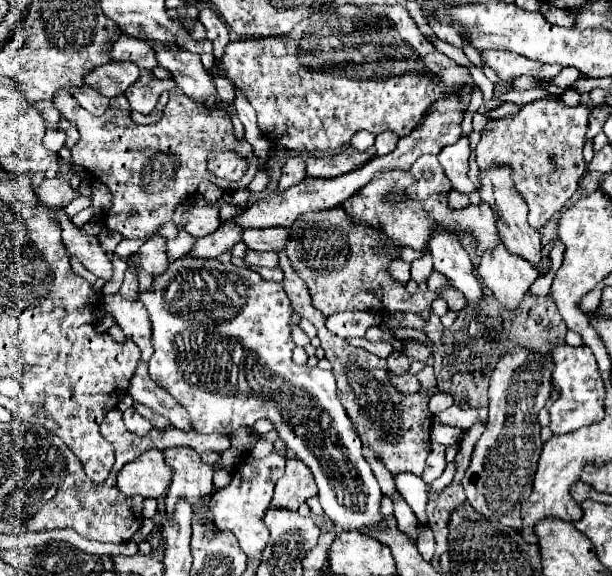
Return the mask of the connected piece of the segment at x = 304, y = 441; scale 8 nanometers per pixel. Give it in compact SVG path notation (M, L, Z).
M184 257L184 259L176 259L174 263L168 265L168 269L162 275L154 277L154 283L150 287L150 291L140 293L140 301L146 305L148 313L150 313L150 321L152 321L152 345L154 345L154 355L148 361L148 371L154 383L158 383L164 391L168 391L186 411L192 423L192 431L196 433L222 433L222 435L232 435L236 429L240 427L252 427L260 417L268 417L278 435L284 439L284 443L288 445L288 449L292 449L296 453L296 457L300 461L304 461L310 471L314 473L316 485L318 485L318 499L320 505L324 509L324 513L334 521L334 525L338 525L342 531L358 531L358 529L370 529L376 525L382 525L386 521L386 517L380 513L380 499L382 499L382 491L380 485L370 469L370 465L366 463L364 455L362 455L362 441L358 439L358 433L354 431L354 425L350 423L350 417L346 415L338 395L336 395L336 379L332 371L320 369L320 367L300 367L292 363L292 337L290 337L290 317L294 315L290 301L284 293L284 287L280 283L272 283L262 279L256 271L252 269L244 269L244 267L236 267L232 263L220 263L216 259L196 259L196 257Z

